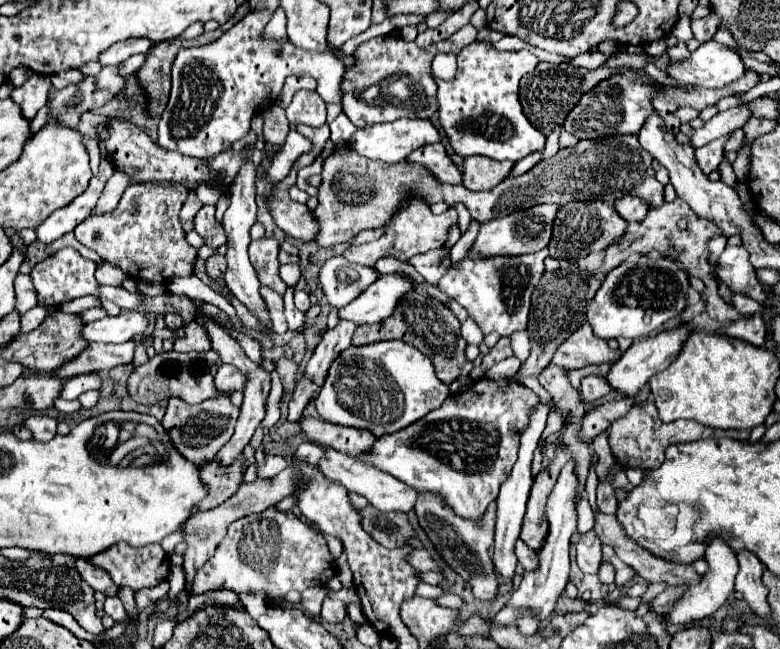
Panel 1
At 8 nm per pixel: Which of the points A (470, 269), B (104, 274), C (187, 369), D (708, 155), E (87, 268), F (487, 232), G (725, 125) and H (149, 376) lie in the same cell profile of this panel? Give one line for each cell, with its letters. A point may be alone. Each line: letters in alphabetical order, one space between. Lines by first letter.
A
B
C H
D
E
F
G

